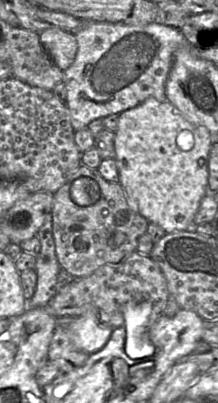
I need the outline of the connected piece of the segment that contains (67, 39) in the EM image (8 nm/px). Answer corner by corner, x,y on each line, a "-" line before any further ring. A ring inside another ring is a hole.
46,29
38,34
42,46
54,64
62,71
69,68
78,50
74,34
60,29

